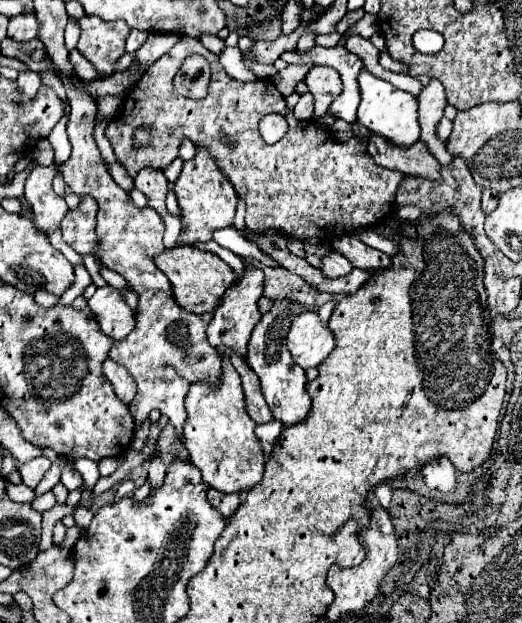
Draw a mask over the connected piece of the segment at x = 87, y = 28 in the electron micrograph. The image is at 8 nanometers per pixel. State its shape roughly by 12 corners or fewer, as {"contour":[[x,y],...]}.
{"contour":[[79,20],[79,52],[107,76],[125,54],[129,26]]}

